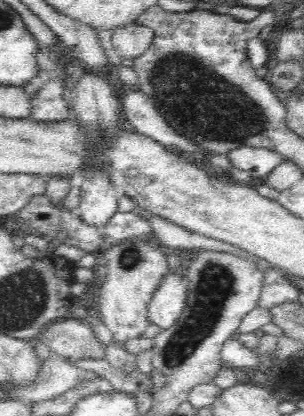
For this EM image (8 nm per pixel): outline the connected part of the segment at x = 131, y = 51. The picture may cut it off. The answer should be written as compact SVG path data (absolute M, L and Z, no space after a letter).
M135 22L115 29L113 46L122 60L135 59L143 56L151 48L153 40L155 40L154 30Z

